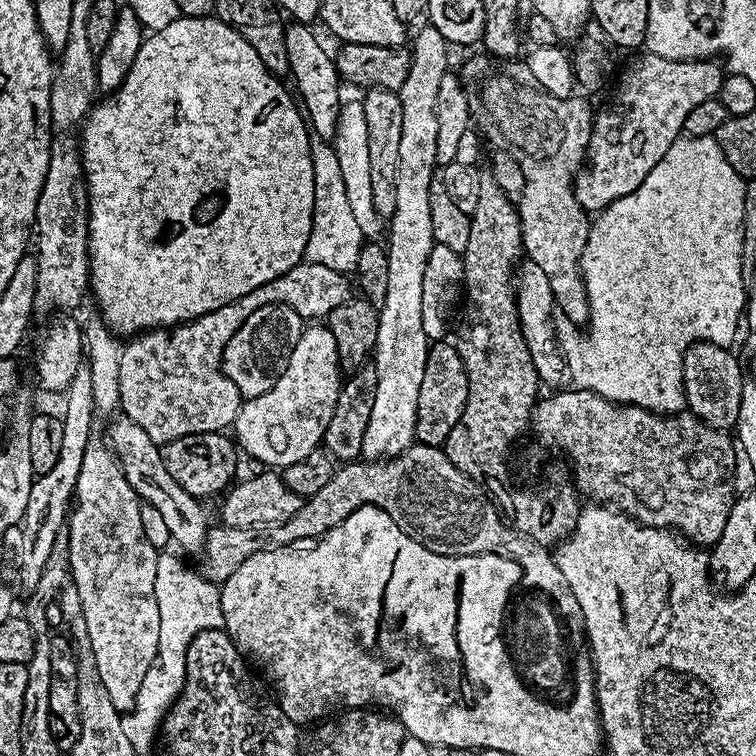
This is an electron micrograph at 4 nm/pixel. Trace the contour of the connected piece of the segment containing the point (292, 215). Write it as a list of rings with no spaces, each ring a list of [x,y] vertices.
[[[215,15],[206,16],[180,16],[170,26],[163,30],[158,30],[145,35],[142,46],[138,50],[138,58],[134,58],[134,66],[130,66],[130,74],[122,82],[122,86],[111,93],[107,98],[101,99],[88,113],[88,119],[84,121],[78,132],[78,143],[80,146],[80,159],[84,162],[84,183],[88,185],[88,263],[90,265],[90,296],[96,299],[96,304],[100,307],[99,319],[103,320],[113,332],[117,334],[139,334],[158,328],[175,328],[178,324],[186,324],[189,320],[198,318],[202,314],[210,314],[238,298],[242,294],[250,294],[250,290],[258,290],[258,286],[266,286],[266,282],[274,282],[286,270],[290,270],[295,264],[304,260],[306,242],[310,238],[310,226],[312,225],[312,215],[314,214],[314,166],[310,162],[310,142],[308,141],[309,125],[294,99],[293,93],[283,88],[281,77],[275,76],[258,58],[254,46],[238,34],[226,22],[217,20]]]

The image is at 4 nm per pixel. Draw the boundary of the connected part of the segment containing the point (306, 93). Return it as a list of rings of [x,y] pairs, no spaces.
[[[289,27],[284,33],[290,80],[296,83],[295,91],[298,93],[303,115],[306,117],[311,131],[322,134],[324,140],[331,141],[336,134],[342,104],[342,99],[340,100],[340,88],[342,89],[340,72],[337,70],[335,59],[330,55],[330,52],[328,56],[327,50],[316,41],[311,27],[292,27]]]

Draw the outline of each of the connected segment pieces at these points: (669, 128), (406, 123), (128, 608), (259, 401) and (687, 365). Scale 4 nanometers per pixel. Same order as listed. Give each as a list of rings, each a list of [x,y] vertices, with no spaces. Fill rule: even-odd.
[[[643,54],[619,77],[616,105],[605,112],[597,111],[592,121],[592,137],[588,143],[586,163],[576,173],[576,197],[585,212],[599,214],[618,198],[626,198],[642,182],[646,174],[662,162],[662,154],[674,146],[684,132],[684,123],[694,106],[713,99],[719,93],[726,72],[712,58],[675,60],[658,54]]]
[[[424,26],[424,29],[416,36],[416,41],[411,41],[410,51],[412,61],[410,62],[410,74],[406,78],[406,82],[402,82],[400,87],[400,101],[402,102],[402,143],[398,149],[398,202],[394,208],[394,214],[390,218],[390,232],[392,234],[386,239],[386,247],[388,249],[388,265],[390,266],[390,282],[386,286],[386,302],[379,305],[378,311],[378,338],[376,339],[376,351],[374,353],[374,367],[378,374],[378,390],[374,393],[374,410],[370,413],[370,426],[366,426],[366,438],[362,438],[362,453],[369,461],[375,462],[381,458],[391,458],[400,456],[408,448],[412,447],[416,440],[416,419],[418,418],[418,390],[422,390],[422,370],[426,370],[426,358],[430,341],[428,332],[422,330],[422,274],[426,274],[428,269],[428,260],[434,251],[434,231],[431,225],[430,214],[430,196],[431,196],[431,180],[437,171],[438,165],[436,155],[438,154],[438,114],[436,113],[436,103],[438,102],[438,86],[442,83],[442,78],[449,75],[448,68],[448,51],[450,45],[447,40],[442,38],[442,34],[438,34],[438,30],[431,26]]]
[[[94,438],[86,446],[86,454],[82,454],[82,470],[78,470],[76,495],[66,520],[72,567],[70,582],[78,590],[78,598],[82,598],[90,659],[100,684],[106,694],[110,694],[110,702],[114,702],[116,711],[121,714],[130,713],[135,706],[138,690],[142,689],[142,680],[156,662],[159,640],[158,602],[154,594],[158,550],[146,542],[146,534],[142,534],[141,503],[130,482],[126,482],[126,474],[122,474],[122,466],[116,461],[111,447],[106,446],[103,439]]]
[[[327,326],[305,327],[294,346],[294,354],[290,354],[290,362],[286,362],[286,370],[282,370],[282,378],[278,378],[278,382],[274,382],[274,386],[266,394],[247,397],[241,403],[234,425],[235,443],[243,451],[245,448],[254,459],[261,460],[264,463],[261,465],[272,470],[283,470],[294,462],[302,462],[314,449],[321,447],[324,431],[326,426],[330,426],[341,387],[342,369],[334,334],[330,334]]]
[[[698,340],[691,344],[684,355],[684,394],[687,411],[697,416],[703,424],[719,432],[735,429],[738,406],[742,406],[742,386],[746,373],[736,361],[735,351]]]

